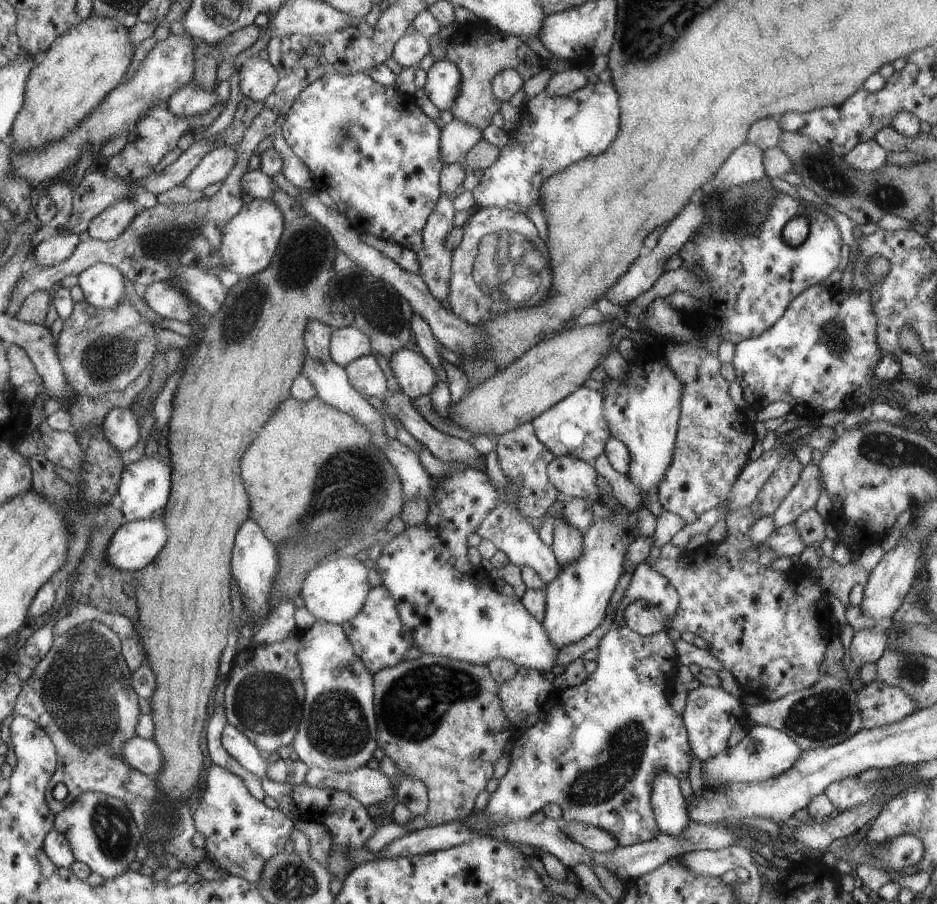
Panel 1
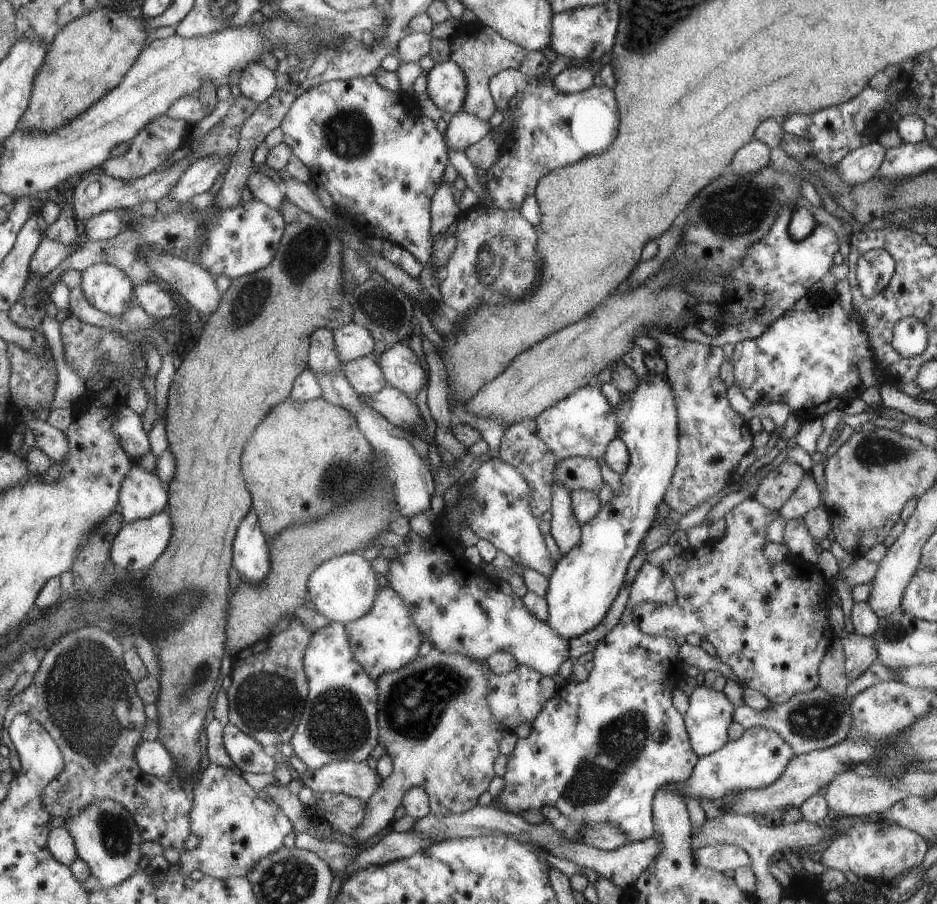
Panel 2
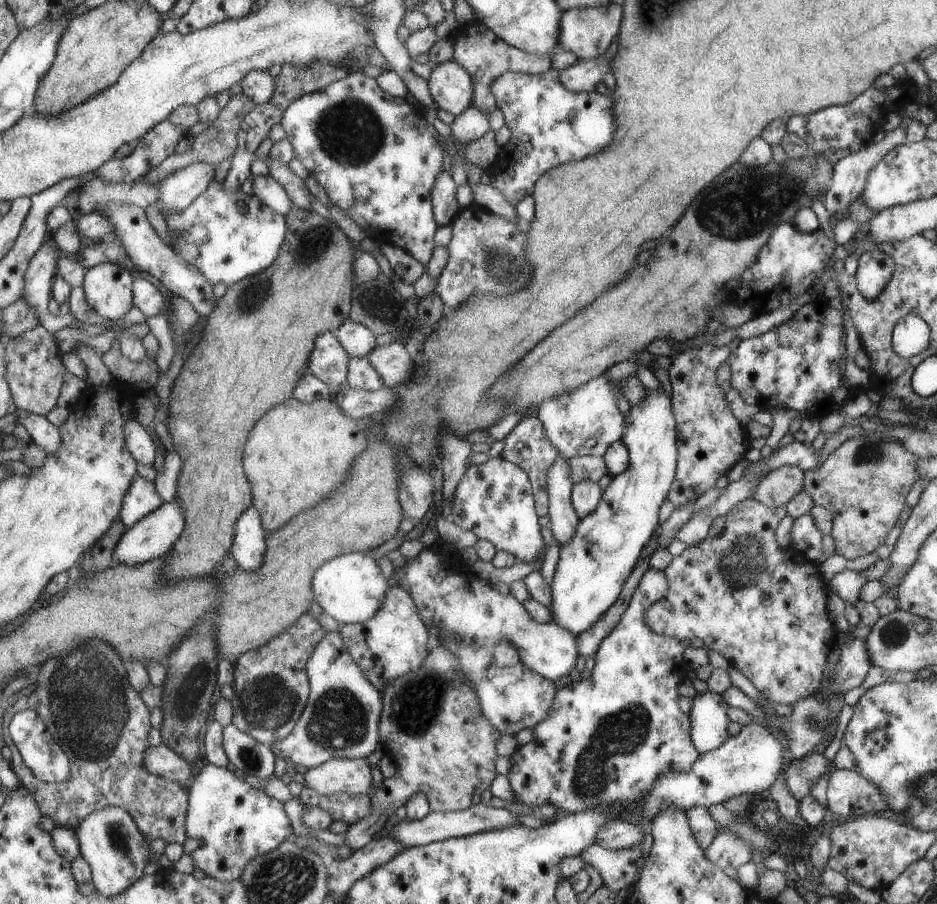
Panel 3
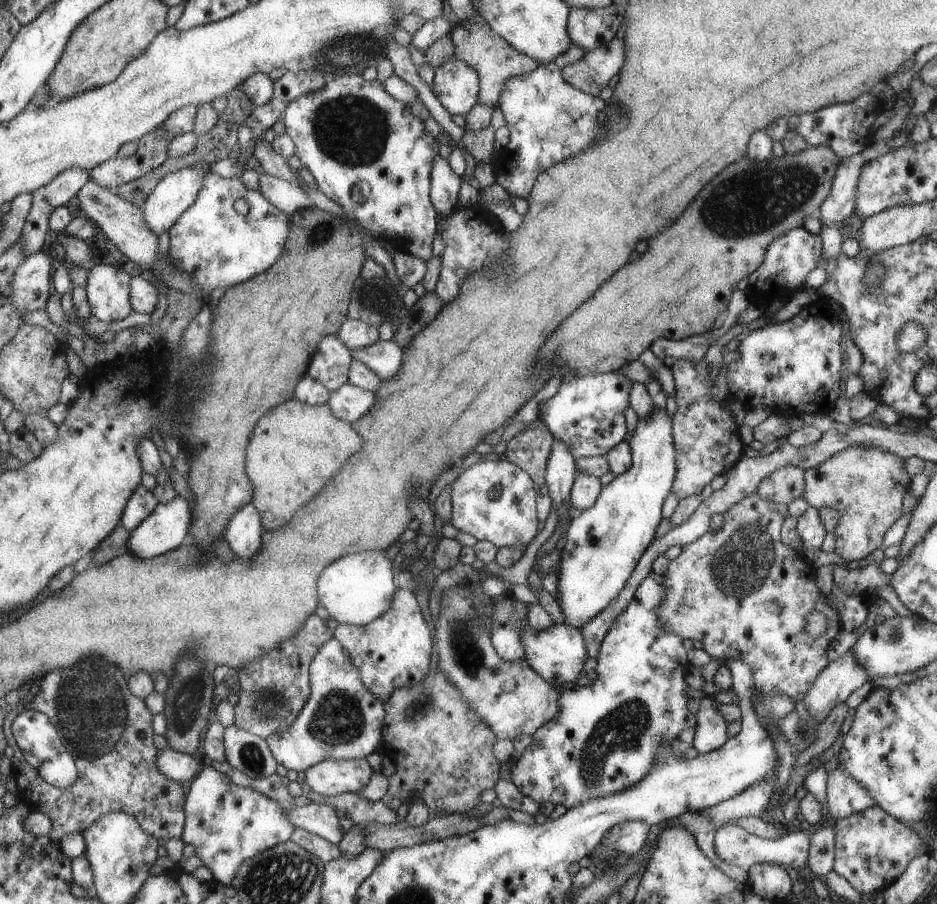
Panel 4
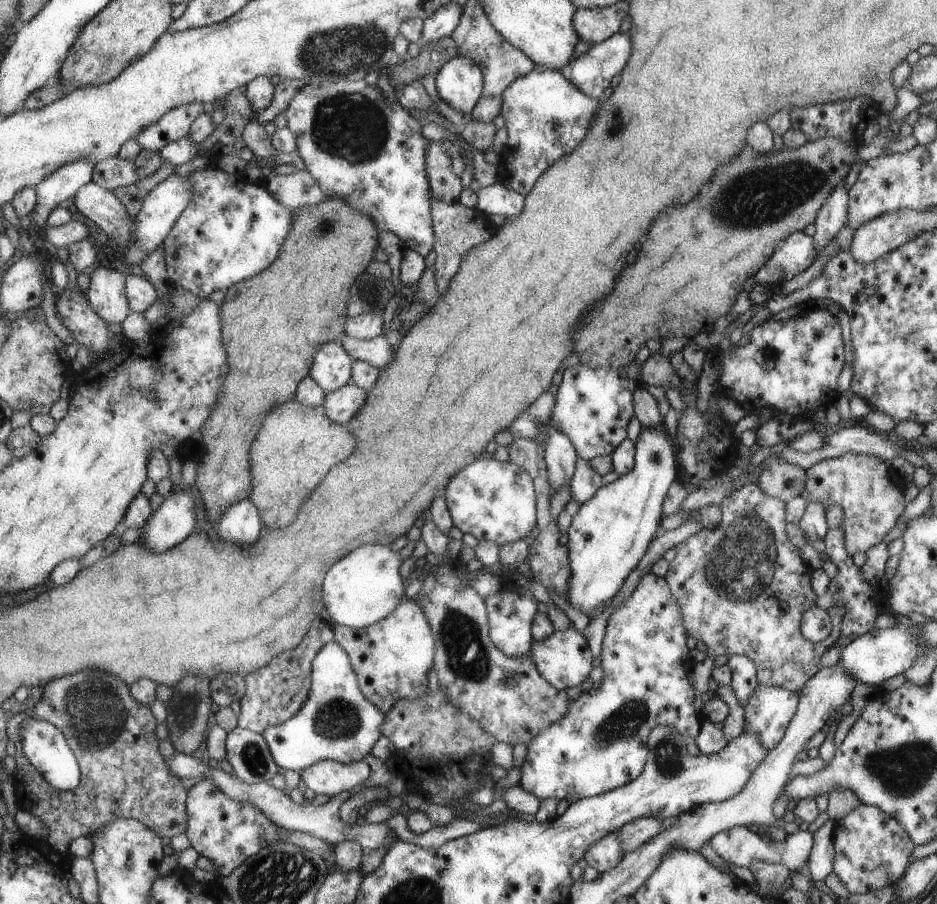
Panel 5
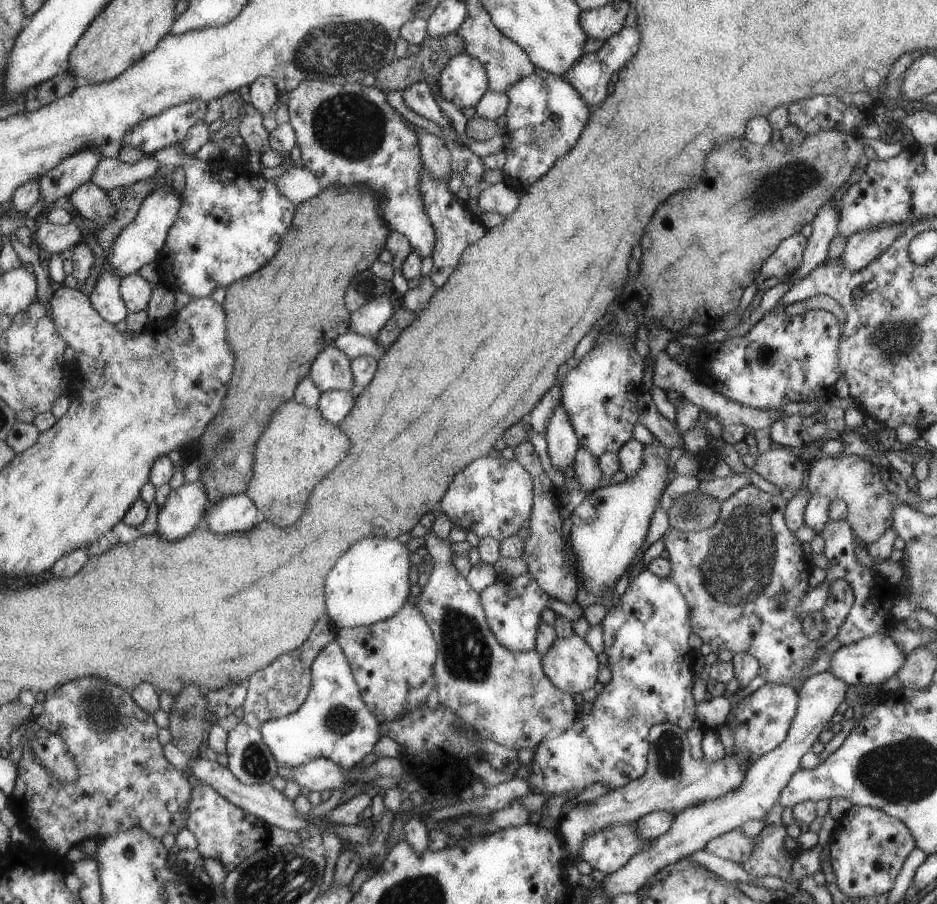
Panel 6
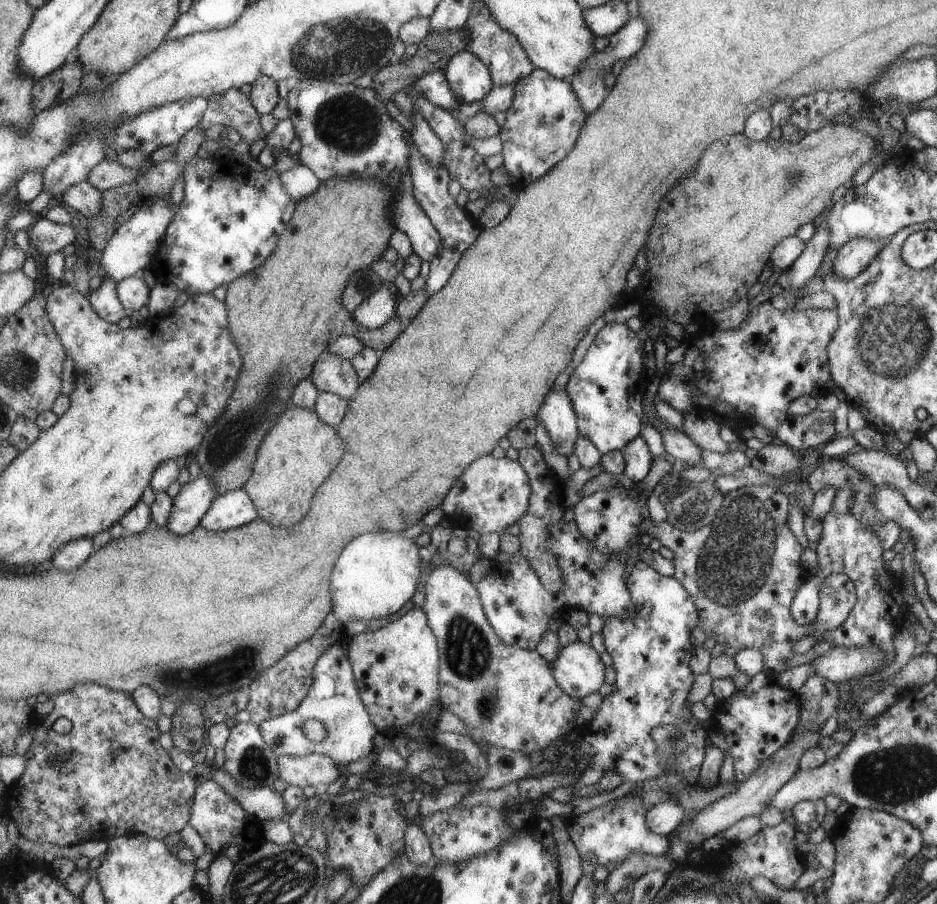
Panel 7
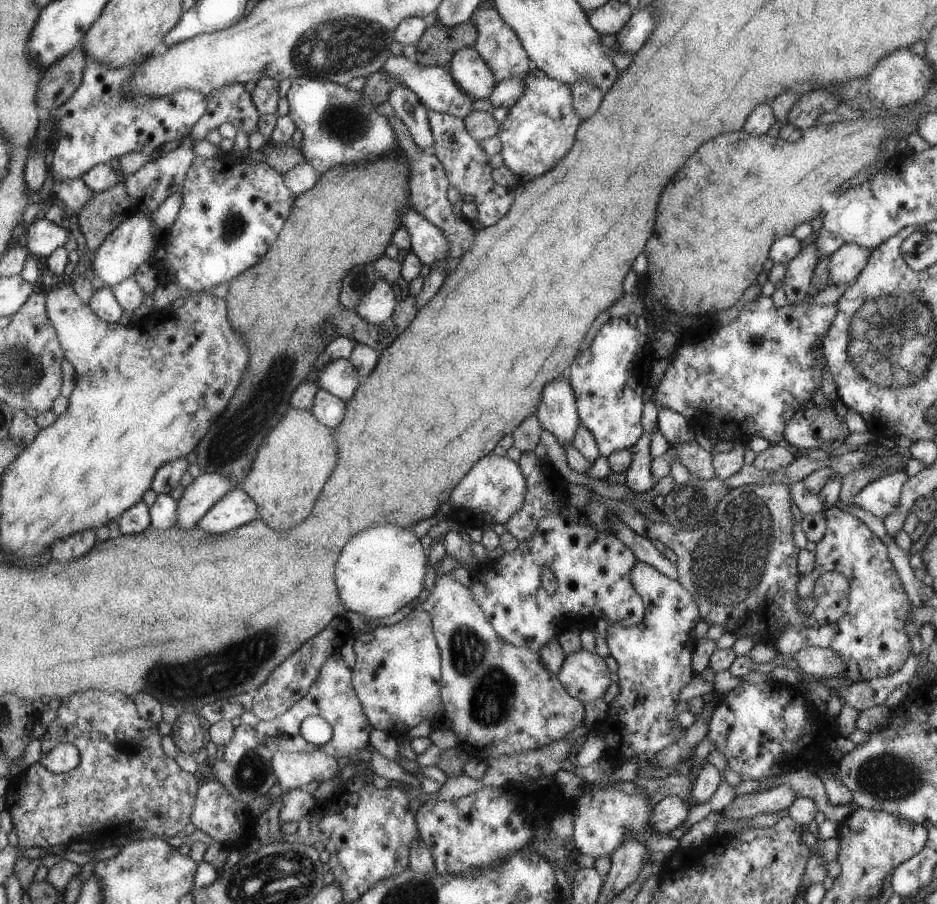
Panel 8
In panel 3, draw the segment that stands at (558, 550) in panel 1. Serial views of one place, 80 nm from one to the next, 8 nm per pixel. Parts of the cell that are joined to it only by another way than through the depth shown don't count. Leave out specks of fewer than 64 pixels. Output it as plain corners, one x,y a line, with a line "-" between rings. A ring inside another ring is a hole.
556,452
555,460
551,462
546,475
548,526
552,537
559,542
559,546
569,540
571,534
575,532
575,526
579,520
570,500
573,482
569,476
567,461
567,458
563,458
559,452

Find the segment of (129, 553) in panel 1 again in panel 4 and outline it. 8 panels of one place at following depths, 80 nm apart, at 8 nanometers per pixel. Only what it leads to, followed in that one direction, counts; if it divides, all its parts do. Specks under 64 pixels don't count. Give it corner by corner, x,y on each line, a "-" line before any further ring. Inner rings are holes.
176,496
166,504
159,504
159,507
147,518
143,524
130,533
124,550
131,550
133,554
137,554
139,558
155,558
161,556
169,550
175,550
177,546
182,546
190,539
191,524
193,524
193,508
191,504

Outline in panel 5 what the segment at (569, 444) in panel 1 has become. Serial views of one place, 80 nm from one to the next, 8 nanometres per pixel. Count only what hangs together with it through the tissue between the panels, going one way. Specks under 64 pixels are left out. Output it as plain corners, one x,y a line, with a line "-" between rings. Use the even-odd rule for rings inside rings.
641,359
633,360
625,367
610,368
596,367
590,368
589,365
571,366
563,371
563,379
558,386
555,397
555,404
550,414
550,423
547,425
551,429
563,432
571,444
575,446
577,456
590,461
599,455
610,455
623,440
626,439
626,425
633,415
633,395
637,386
641,384
639,368

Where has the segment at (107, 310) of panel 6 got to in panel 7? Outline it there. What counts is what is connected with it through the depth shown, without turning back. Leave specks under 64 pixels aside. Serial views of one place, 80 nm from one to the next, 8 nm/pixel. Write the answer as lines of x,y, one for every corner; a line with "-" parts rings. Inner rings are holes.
111,276
104,278
103,284
89,295
95,310
110,323
117,324
125,316
130,316
118,295
118,282

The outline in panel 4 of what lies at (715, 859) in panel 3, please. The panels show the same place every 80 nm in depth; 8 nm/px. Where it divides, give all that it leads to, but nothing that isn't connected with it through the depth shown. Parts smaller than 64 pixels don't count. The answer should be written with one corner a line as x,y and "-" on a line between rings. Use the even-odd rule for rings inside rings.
733,824
722,826
713,836
715,856
727,864
748,870
756,863
767,863
777,866
788,866
799,871
807,862
810,844
810,831
798,829
796,832
785,834
779,839
761,839
747,834
745,830

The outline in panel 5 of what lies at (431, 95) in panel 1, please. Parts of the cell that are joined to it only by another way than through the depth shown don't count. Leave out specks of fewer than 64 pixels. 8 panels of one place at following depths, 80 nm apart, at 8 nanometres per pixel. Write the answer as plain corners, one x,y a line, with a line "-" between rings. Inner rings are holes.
456,55
435,74
438,98
454,111
470,113
481,98
485,76
473,61

